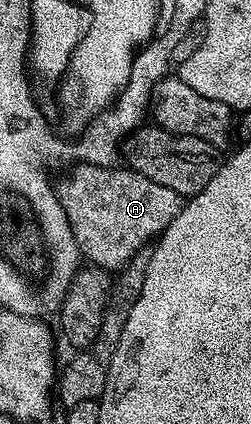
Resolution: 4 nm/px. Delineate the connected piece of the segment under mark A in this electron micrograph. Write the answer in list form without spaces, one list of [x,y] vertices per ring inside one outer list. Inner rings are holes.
[[[79,164],[68,169],[65,181],[55,188],[55,198],[63,206],[77,243],[90,265],[120,270],[145,243],[156,241],[181,213],[183,197],[128,166]]]

